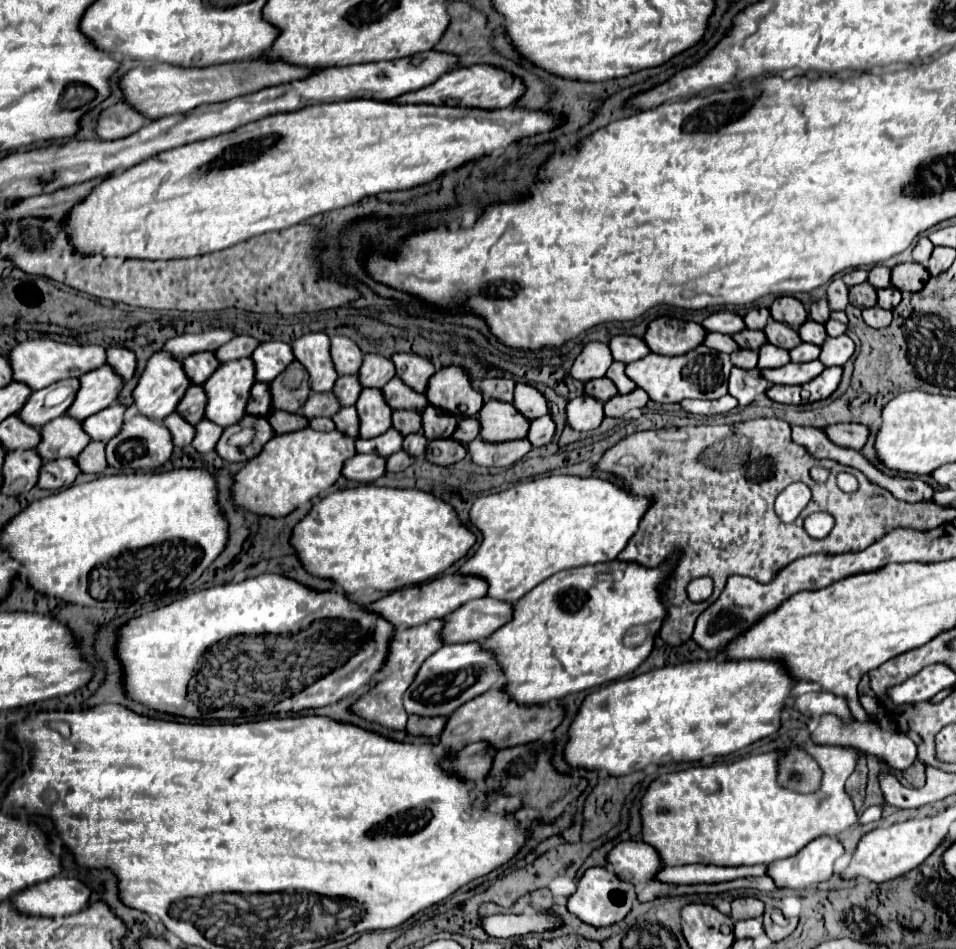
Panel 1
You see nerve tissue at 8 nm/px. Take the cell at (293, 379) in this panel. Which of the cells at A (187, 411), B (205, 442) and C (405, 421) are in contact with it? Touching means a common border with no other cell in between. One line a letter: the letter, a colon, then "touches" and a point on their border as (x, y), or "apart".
A: apart
B: apart
C: apart

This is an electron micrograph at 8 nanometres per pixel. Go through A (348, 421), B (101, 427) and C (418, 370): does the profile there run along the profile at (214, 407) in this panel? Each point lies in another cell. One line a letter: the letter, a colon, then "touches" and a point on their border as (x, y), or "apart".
A: apart
B: apart
C: apart

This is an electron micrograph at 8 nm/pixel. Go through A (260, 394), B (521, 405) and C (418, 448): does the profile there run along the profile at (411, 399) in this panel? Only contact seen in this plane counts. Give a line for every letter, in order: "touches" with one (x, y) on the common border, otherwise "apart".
A: apart
B: apart
C: apart

